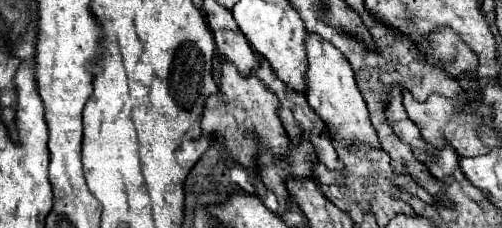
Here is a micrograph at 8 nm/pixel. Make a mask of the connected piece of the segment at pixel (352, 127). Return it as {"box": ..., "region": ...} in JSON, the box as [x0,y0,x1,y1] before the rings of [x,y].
{"box":[306,33,380,149],"region":[[[310,33],[306,37],[306,51],[308,51],[308,105],[320,115],[320,119],[324,121],[324,125],[328,127],[330,135],[340,141],[344,147],[374,147],[380,149],[380,141],[376,135],[376,129],[370,123],[368,117],[368,109],[366,103],[356,87],[354,81],[354,73],[350,69],[350,65],[346,63],[346,57],[342,57],[342,53],[330,45],[328,41],[322,41],[322,37]]]}

